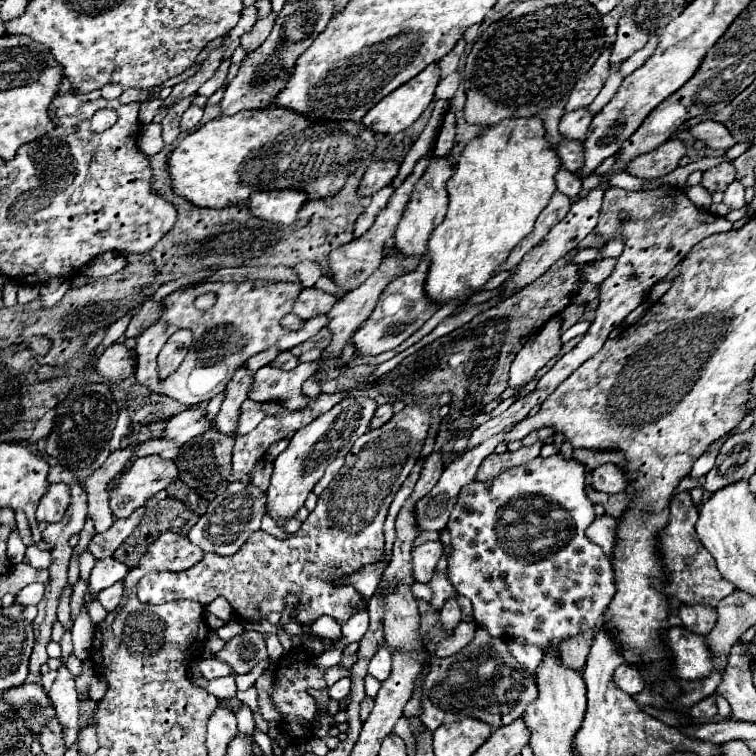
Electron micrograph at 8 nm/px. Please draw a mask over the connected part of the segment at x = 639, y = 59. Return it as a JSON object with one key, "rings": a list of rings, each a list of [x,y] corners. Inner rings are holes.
{"rings":[[[651,34],[646,46],[635,52],[628,60],[626,60],[621,68],[620,72],[627,76],[638,69],[644,64],[644,62],[653,54],[659,42],[657,34]]]}

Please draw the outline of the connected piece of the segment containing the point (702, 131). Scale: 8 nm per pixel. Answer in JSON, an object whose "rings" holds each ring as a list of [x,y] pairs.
{"rings":[[[714,120],[700,122],[690,132],[694,134],[696,140],[702,140],[712,150],[724,150],[726,152],[736,144],[732,134],[720,122],[714,122]]]}

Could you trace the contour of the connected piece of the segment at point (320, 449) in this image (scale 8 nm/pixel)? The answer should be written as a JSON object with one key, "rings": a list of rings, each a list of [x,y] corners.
{"rings":[[[368,396],[346,398],[336,404],[326,414],[320,414],[308,426],[300,428],[288,448],[274,460],[274,472],[266,490],[266,514],[276,522],[286,522],[296,516],[296,512],[304,506],[306,496],[312,492],[316,482],[324,476],[328,462],[336,456],[346,456],[352,444],[370,428],[370,420],[376,412],[376,402]]]}

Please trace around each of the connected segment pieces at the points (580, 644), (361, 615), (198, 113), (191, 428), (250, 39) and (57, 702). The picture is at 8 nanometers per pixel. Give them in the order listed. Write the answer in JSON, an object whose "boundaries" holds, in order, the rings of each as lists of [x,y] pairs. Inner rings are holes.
{"boundaries":[[[[592,628],[592,630],[586,630],[578,636],[572,636],[572,638],[566,638],[564,642],[560,642],[558,652],[560,652],[562,662],[574,670],[582,670],[586,664],[590,646],[592,646],[592,638],[596,634],[598,634],[598,628]]],[[[366,610],[356,612],[352,616],[352,620],[348,620],[346,626],[342,626],[342,640],[340,640],[340,644],[348,646],[348,644],[360,640],[366,634],[366,630],[368,630],[368,612]]],[[[190,106],[184,114],[182,114],[182,120],[180,120],[180,130],[182,132],[190,132],[202,118],[204,114],[204,108],[198,108],[198,106]]],[[[190,408],[190,410],[184,410],[168,420],[164,438],[184,444],[184,442],[192,440],[194,436],[204,434],[208,428],[212,428],[212,422],[206,418],[206,410]]],[[[270,12],[266,18],[258,20],[258,22],[254,24],[254,28],[240,38],[240,44],[242,44],[248,52],[250,52],[250,50],[256,50],[256,48],[268,38],[268,34],[270,34],[270,30],[272,30],[272,26],[274,26],[274,20],[276,20],[276,14],[274,14],[274,12]]],[[[60,666],[58,678],[54,680],[48,696],[64,728],[66,748],[70,748],[78,738],[78,692],[74,686],[74,678],[66,666]]]]}

